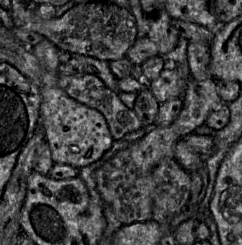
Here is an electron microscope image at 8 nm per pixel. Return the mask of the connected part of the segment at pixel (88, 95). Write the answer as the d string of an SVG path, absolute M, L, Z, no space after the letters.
M91 74L58 75L58 86L71 98L101 112L115 141L128 133L146 127L133 109L129 109L118 93L110 90L105 83Z

